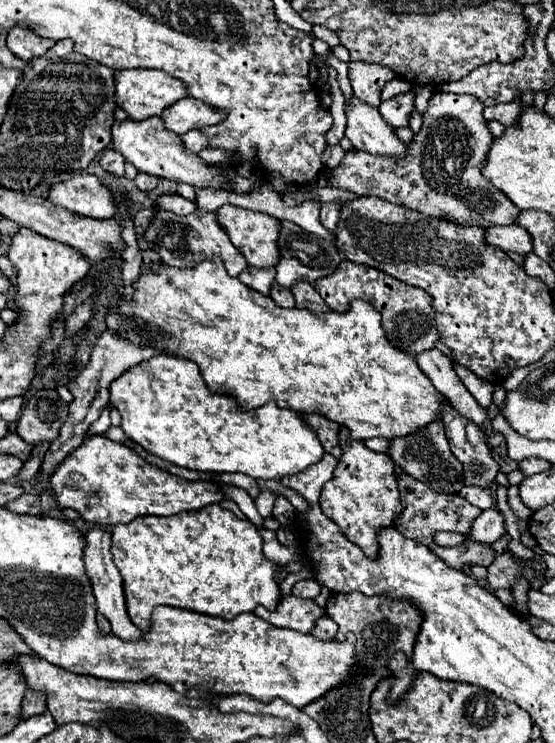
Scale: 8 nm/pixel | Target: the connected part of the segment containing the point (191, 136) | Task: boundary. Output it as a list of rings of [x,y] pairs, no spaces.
[[[189,130],[187,134],[181,136],[183,144],[187,146],[187,150],[195,150],[201,152],[203,148],[207,148],[207,138],[203,134],[199,134],[199,130]]]

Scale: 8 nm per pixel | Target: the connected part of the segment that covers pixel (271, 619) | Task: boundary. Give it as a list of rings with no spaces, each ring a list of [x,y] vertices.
[[[283,596],[277,604],[277,610],[257,606],[253,612],[273,626],[291,628],[295,632],[309,632],[315,620],[325,614],[325,610],[319,608],[313,600],[303,600],[297,596]]]

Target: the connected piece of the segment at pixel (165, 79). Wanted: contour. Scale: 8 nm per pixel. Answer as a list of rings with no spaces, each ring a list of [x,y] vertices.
[[[123,70],[115,72],[115,104],[127,112],[131,120],[145,120],[149,116],[159,116],[165,106],[185,98],[185,86],[177,78],[171,78],[163,70]]]

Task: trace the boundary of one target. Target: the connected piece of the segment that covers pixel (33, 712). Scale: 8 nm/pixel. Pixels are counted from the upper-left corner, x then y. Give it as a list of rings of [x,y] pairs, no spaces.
[[[27,690],[21,704],[21,720],[27,720],[31,716],[39,716],[47,710],[45,706],[45,694],[37,694],[33,690]]]

